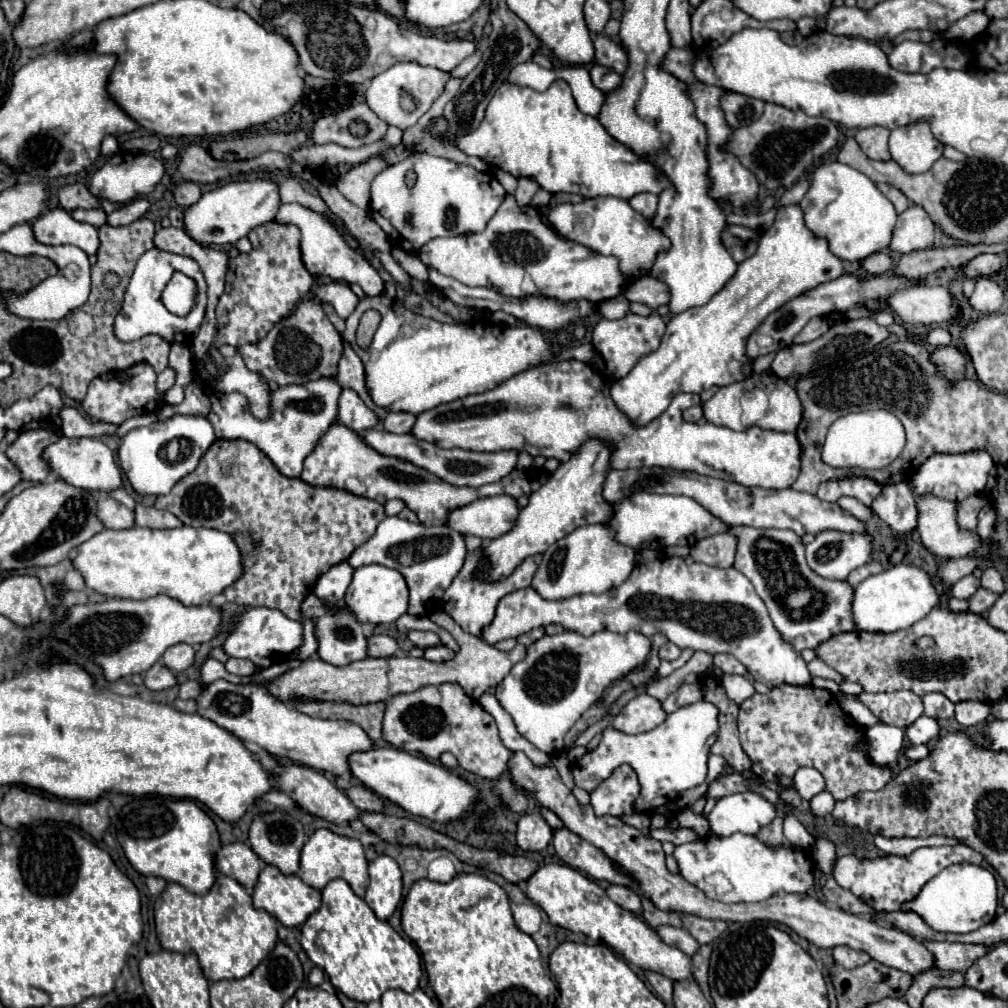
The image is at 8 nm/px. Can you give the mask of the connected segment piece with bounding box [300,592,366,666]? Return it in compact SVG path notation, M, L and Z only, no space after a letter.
M308 594L304 604L300 606L304 612L304 618L310 618L314 622L314 634L318 640L318 656L320 660L334 664L334 666L346 666L356 660L366 658L366 636L362 632L362 624L340 606L324 604L316 594Z

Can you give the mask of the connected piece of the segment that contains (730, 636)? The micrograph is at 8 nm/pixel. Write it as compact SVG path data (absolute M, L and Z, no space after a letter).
M664 556L656 558L646 564L636 564L630 578L620 584L618 588L612 588L606 594L576 594L564 600L544 600L534 588L524 588L510 592L500 600L496 606L496 616L492 624L484 626L482 640L488 644L496 644L506 638L518 638L520 634L530 632L532 628L538 626L548 626L548 624L560 624L570 632L580 632L582 636L590 636L600 630L612 630L612 632L628 632L628 630L638 630L644 636L654 636L654 634L664 634L672 644L680 648L692 648L692 650L704 650L710 654L726 652L736 656L748 670L748 674L766 684L766 686L780 686L780 684L792 684L792 686L808 686L812 682L812 676L806 668L806 662L800 658L800 654L786 644L778 630L772 626L772 620L768 616L768 610L756 590L752 588L752 582L738 572L736 568L714 568L706 566L700 562L684 560L678 556Z

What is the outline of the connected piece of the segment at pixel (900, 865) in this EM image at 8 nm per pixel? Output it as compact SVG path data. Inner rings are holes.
M956 844L956 846L938 846L938 848L918 848L916 852L908 856L882 856L882 858L856 858L852 854L842 856L836 860L834 866L834 878L836 882L850 890L854 896L864 900L868 906L874 910L884 910L884 912L894 912L900 910L900 906L908 900L914 900L922 886L934 878L940 870L952 864L960 862L970 862L970 864L980 864L984 858L980 852Z

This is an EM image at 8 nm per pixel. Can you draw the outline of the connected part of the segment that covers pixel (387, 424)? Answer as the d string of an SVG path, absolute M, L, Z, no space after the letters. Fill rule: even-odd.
M390 412L390 414L386 416L386 420L382 422L382 428L384 428L386 432L404 434L404 432L410 432L414 420L416 420L416 416L414 416L414 414L408 414L408 412Z

